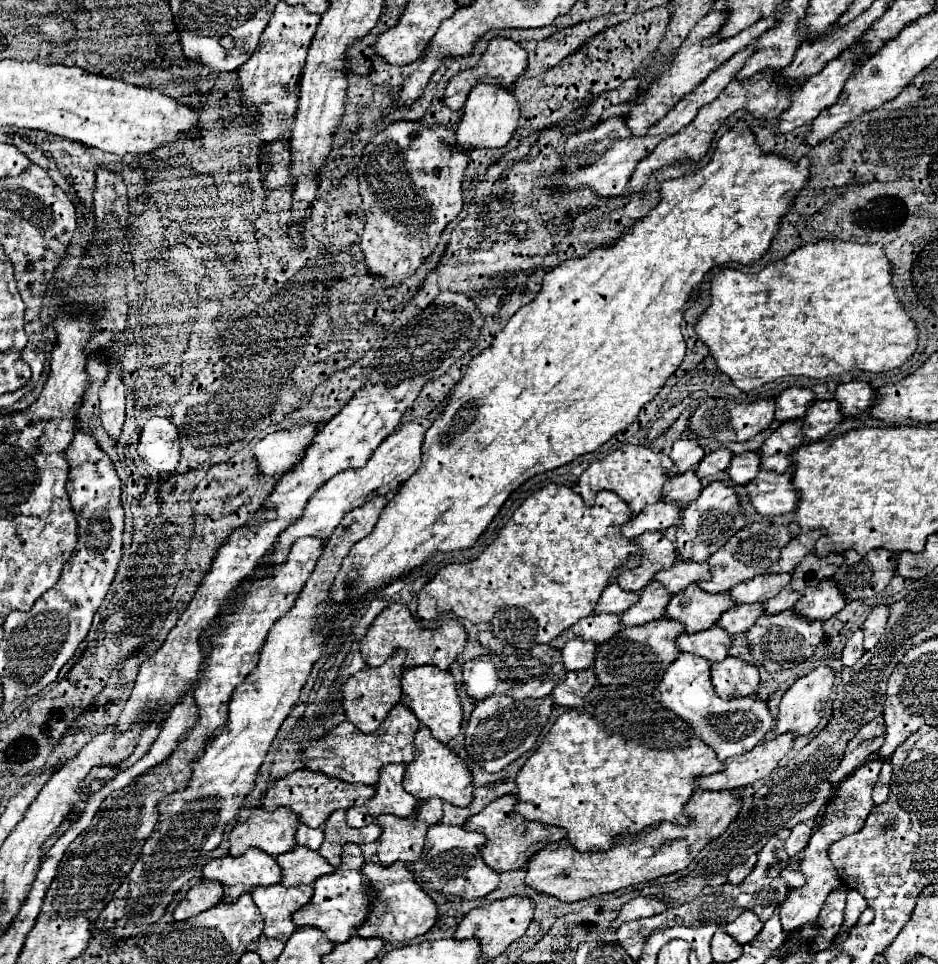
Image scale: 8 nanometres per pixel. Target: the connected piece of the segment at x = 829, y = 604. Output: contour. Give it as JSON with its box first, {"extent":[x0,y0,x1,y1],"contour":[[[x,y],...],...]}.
{"extent":[794,580,846,622],"contour":[[[824,580],[816,586],[808,586],[802,594],[802,598],[796,602],[794,612],[798,616],[804,616],[808,620],[820,620],[826,622],[834,614],[838,614],[846,606],[844,594],[836,588],[832,580]]]}

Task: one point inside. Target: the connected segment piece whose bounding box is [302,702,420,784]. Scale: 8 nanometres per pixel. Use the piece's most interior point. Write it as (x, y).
(345, 753)

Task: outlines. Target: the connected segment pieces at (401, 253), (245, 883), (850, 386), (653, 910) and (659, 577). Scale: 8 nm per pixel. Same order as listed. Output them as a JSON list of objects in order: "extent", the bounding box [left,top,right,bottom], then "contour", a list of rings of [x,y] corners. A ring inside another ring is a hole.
[{"extent":[358,120,468,286],"contour":[[[398,120],[390,122],[384,130],[372,136],[364,146],[358,182],[362,206],[366,212],[366,226],[362,232],[360,248],[366,256],[368,270],[386,278],[386,286],[396,286],[400,280],[408,278],[416,268],[422,266],[422,260],[434,252],[440,232],[444,226],[454,220],[462,210],[462,190],[464,172],[468,166],[468,150],[456,144],[456,130],[444,124],[424,124],[420,120]]]},{"extent":[202,848,280,902],"contour":[[[250,848],[242,856],[212,858],[202,868],[204,880],[218,880],[224,886],[224,896],[234,902],[242,892],[250,892],[254,886],[268,886],[280,882],[280,866],[272,856],[262,850]]]},{"extent":[834,382,874,416],"contour":[[[846,382],[838,384],[834,400],[840,406],[840,412],[844,416],[856,416],[858,412],[864,412],[872,404],[874,390],[868,382]]]},{"extent":[610,896,668,930],"contour":[[[640,896],[640,898],[634,898],[630,902],[626,902],[620,912],[618,912],[618,918],[614,918],[610,922],[610,930],[616,930],[620,924],[624,922],[630,922],[630,920],[638,920],[638,918],[644,918],[644,916],[654,916],[654,914],[662,914],[668,906],[654,898],[654,896]]]},{"extent":[654,560,710,592],"contour":[[[678,560],[676,564],[672,564],[672,568],[662,570],[654,576],[656,582],[664,584],[664,588],[668,588],[668,592],[682,592],[686,586],[700,582],[700,580],[708,580],[710,578],[710,570],[706,564],[698,564],[698,562],[682,562]]]}]

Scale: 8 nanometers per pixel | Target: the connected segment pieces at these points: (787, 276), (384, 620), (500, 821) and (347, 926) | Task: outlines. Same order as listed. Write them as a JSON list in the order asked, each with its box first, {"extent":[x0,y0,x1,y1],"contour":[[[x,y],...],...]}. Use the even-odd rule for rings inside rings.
[{"extent":[694,240,918,392],"contour":[[[820,240],[768,264],[758,274],[718,270],[710,282],[710,306],[696,320],[694,330],[708,346],[716,368],[742,392],[754,390],[782,376],[826,378],[852,370],[888,372],[902,366],[916,350],[918,332],[894,294],[890,262],[880,244],[852,244]]]},{"extent":[360,602,466,670],"contour":[[[394,602],[388,608],[384,608],[368,626],[364,638],[360,640],[360,654],[368,666],[382,666],[388,660],[388,656],[394,652],[394,648],[402,648],[406,650],[404,668],[420,666],[420,664],[434,664],[434,666],[440,666],[442,670],[448,670],[448,666],[462,652],[464,642],[466,642],[466,632],[464,632],[464,626],[456,618],[444,616],[438,620],[436,628],[426,628],[414,620],[414,616],[404,604]]]},{"extent":[464,796,564,872],"contour":[[[500,796],[496,800],[492,800],[482,812],[470,816],[464,822],[464,828],[472,830],[472,832],[480,832],[486,836],[486,844],[482,848],[482,858],[484,862],[494,868],[496,872],[504,872],[504,870],[514,870],[514,868],[522,868],[528,860],[528,856],[532,856],[534,852],[538,852],[538,848],[544,848],[550,842],[562,840],[564,838],[564,830],[556,828],[556,826],[540,826],[532,832],[528,832],[528,836],[524,838],[524,830],[526,826],[520,824],[520,816],[518,816],[518,828],[512,824],[512,810],[514,810],[516,798],[514,796]]]},{"extent":[292,844,372,942],"contour":[[[346,844],[342,848],[342,864],[332,874],[320,876],[314,880],[312,900],[304,908],[292,914],[292,922],[296,926],[320,928],[330,942],[346,942],[350,936],[354,936],[356,934],[354,928],[364,922],[364,916],[368,916],[366,908],[372,898],[366,894],[366,888],[364,888],[366,882],[360,872],[362,864],[364,864],[364,858],[362,858],[360,848],[356,844]]]}]

